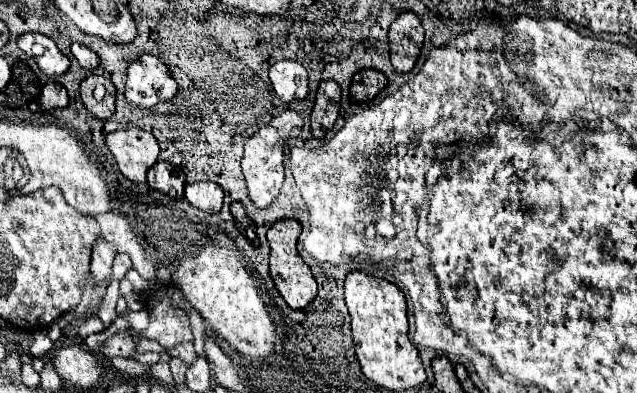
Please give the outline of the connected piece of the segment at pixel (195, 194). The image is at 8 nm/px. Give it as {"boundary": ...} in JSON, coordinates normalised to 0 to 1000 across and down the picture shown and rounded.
{"boundary":[[[314,461],[292,471],[292,506],[323,542],[342,542],[342,532],[349,532],[352,491],[345,471],[333,461]]]}

